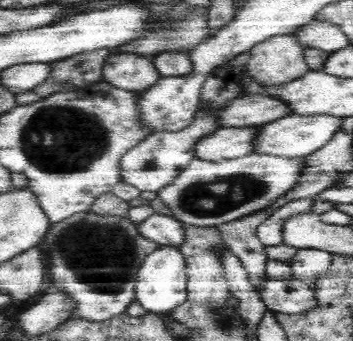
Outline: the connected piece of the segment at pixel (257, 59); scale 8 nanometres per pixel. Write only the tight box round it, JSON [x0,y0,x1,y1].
[248,33,311,89]

